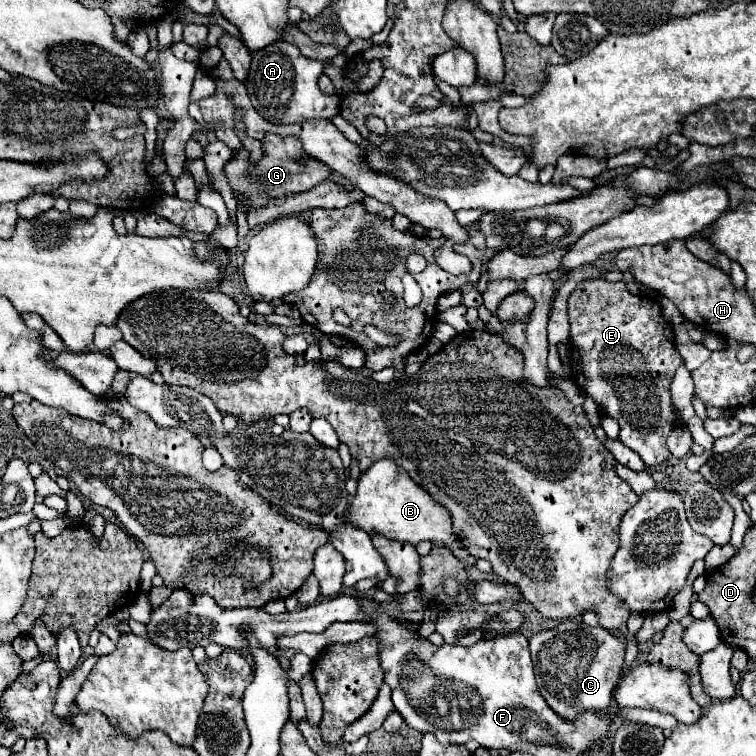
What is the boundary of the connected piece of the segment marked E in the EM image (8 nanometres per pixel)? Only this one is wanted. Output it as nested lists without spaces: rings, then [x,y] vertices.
[[[603,277],[589,279],[577,285],[569,295],[569,341],[573,349],[573,377],[575,383],[595,399],[597,407],[619,421],[619,439],[639,453],[647,467],[657,467],[665,463],[671,453],[667,449],[669,433],[679,425],[677,413],[671,403],[669,385],[675,377],[677,367],[683,363],[679,351],[673,343],[673,327],[661,315],[661,305],[657,299],[647,299],[627,291],[625,283],[611,283]]]

